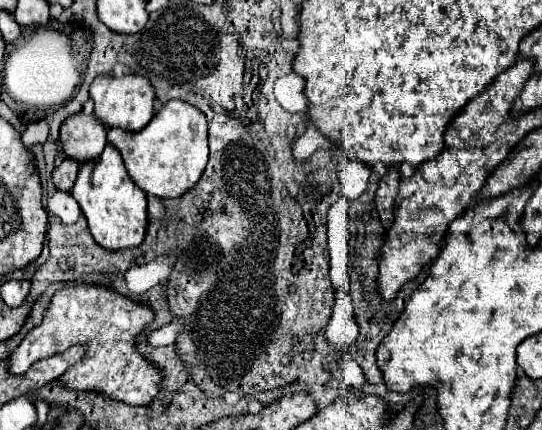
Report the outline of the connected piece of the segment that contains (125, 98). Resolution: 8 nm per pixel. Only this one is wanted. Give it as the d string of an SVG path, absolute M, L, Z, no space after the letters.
M136 73L112 77L112 75L100 75L90 85L90 97L94 101L94 113L96 117L110 129L110 127L122 127L128 131L140 131L144 125L150 123L154 115L154 89L152 83L146 77L140 77Z

